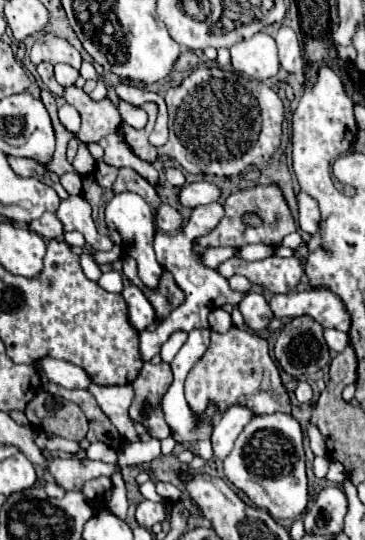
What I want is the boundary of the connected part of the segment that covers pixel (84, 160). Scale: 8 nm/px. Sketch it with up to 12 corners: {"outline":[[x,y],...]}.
{"outline":[[80,143],[72,165],[79,175],[95,170],[96,162],[85,143]]}

